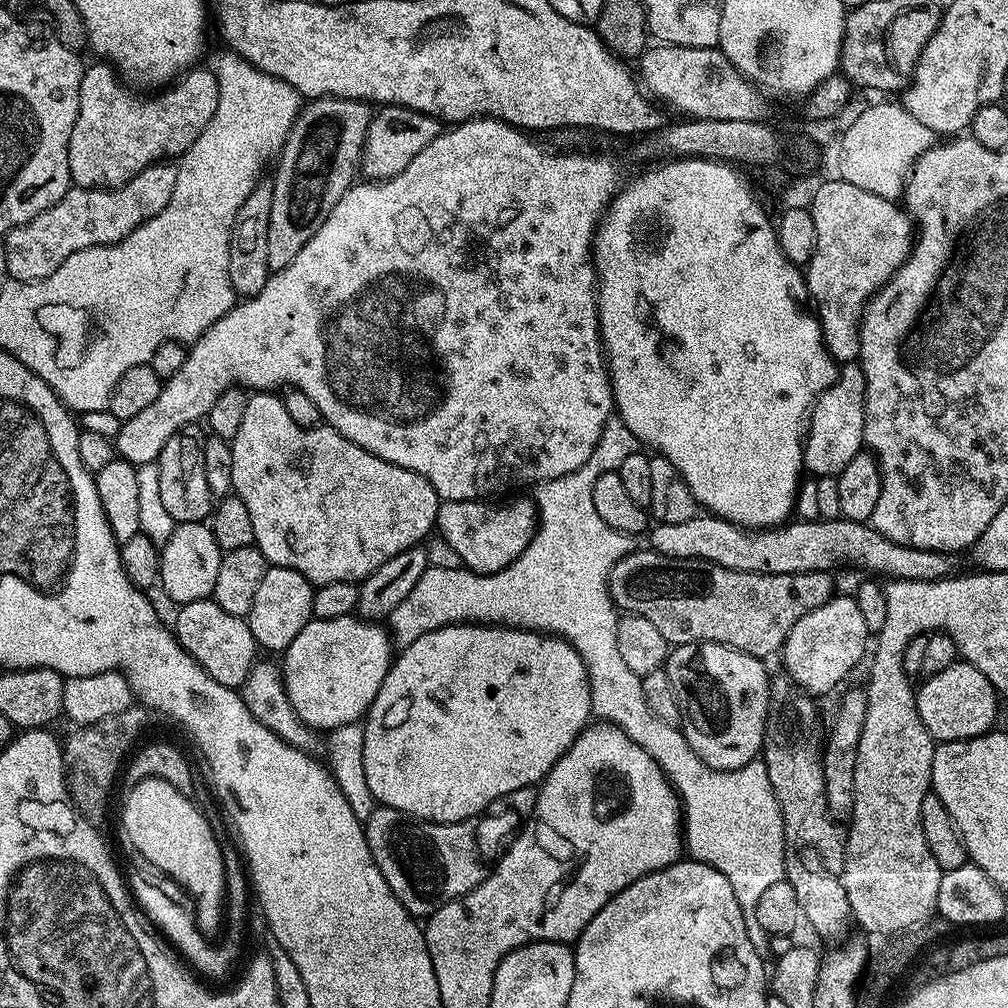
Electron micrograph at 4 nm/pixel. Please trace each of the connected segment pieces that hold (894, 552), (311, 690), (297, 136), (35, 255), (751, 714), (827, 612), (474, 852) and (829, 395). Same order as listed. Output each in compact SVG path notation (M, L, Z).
M698 514L690 518L690 522L670 522L656 524L651 529L651 551L661 552L664 556L679 560L709 560L721 564L723 568L738 570L739 572L757 572L758 574L798 574L799 572L828 572L835 564L853 564L856 568L869 568L877 577L894 580L943 580L951 577L957 571L957 557L951 552L935 552L929 548L913 548L906 544L899 544L886 538L871 523L858 520L800 520L785 523L783 526L757 528L749 530L741 528L731 520L721 520L711 514Z
M355 615L334 618L333 620L311 619L308 625L290 642L290 646L282 653L282 671L284 685L290 698L290 706L298 714L303 724L313 730L331 730L347 724L363 721L368 714L368 708L374 702L378 690L388 673L388 667L394 659L393 641L389 633L380 629L381 625L369 622Z
M316 98L309 104L312 105L296 117L292 133L278 153L280 165L272 180L270 226L266 234L266 258L272 272L282 271L298 258L298 250L322 230L330 210L348 193L361 171L364 143L372 125L373 109L368 109L371 107L363 100Z
M157 162L121 188L69 188L54 206L30 222L11 228L2 238L8 276L24 284L31 280L44 280L54 274L70 254L78 254L78 250L117 244L164 209L166 202L170 202L170 194L174 194L175 181L176 164Z
M693 642L678 644L669 651L666 671L676 700L680 704L680 719L686 742L711 768L738 770L761 755L764 746L764 727L768 721L770 672L764 669L765 661L758 656L727 648L725 644Z
M836 594L825 604L818 606L818 610L806 614L796 623L794 630L790 630L790 634L786 638L782 657L784 656L784 664L788 667L785 668L787 675L792 677L793 682L805 692L817 694L816 692L834 691L859 666L863 656L865 659L869 648L870 634L866 630L866 622L858 610L855 599L851 595L840 596L840 594Z
M378 806L370 818L363 821L363 826L370 854L378 870L382 870L386 886L390 886L394 898L398 898L414 918L431 916L484 881L485 861L476 845L476 829L469 821L435 824L405 816L393 808Z
M848 362L839 369L836 381L829 386L810 409L810 419L806 424L804 445L804 468L816 476L835 478L847 466L850 458L854 458L865 447L864 442L864 372L859 363Z

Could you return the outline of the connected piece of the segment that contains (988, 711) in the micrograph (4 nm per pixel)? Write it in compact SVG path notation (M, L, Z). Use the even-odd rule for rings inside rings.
M967 662L951 664L946 670L931 673L928 681L920 688L920 693L914 696L914 711L920 715L924 723L925 732L929 732L933 741L969 740L975 736L981 736L983 732L993 731L996 720L996 700L998 693L996 687L982 674L982 670L975 668Z

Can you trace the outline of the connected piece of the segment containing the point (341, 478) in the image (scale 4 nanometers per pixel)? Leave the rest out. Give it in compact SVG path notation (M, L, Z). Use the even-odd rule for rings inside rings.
M252 394L249 395L246 414L242 414L242 426L238 426L238 434L230 441L232 453L234 454L234 474L232 475L232 492L246 502L246 510L250 510L250 523L254 526L255 547L260 549L264 559L269 565L277 568L289 568L298 570L314 586L329 584L330 582L361 582L372 572L378 570L384 562L388 562L395 555L402 554L408 548L419 545L421 541L429 535L428 531L436 528L436 515L442 503L440 495L426 482L422 474L414 470L406 470L402 466L394 466L350 442L342 434L338 434L334 429L327 426L317 426L314 428L303 428L286 414L286 406L283 399L276 394Z

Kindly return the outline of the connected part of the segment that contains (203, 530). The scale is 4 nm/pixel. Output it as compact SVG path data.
M204 522L177 524L170 538L159 549L160 579L159 587L179 606L207 600L212 596L214 582L218 582L218 566L222 555L218 542L214 542L211 527Z

